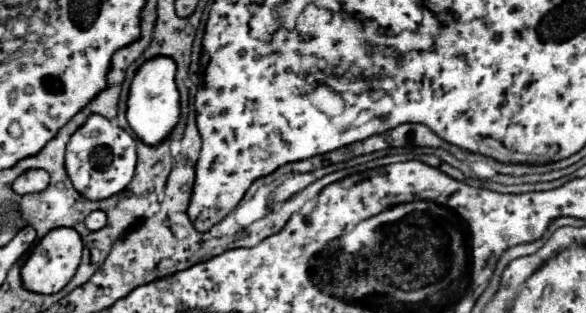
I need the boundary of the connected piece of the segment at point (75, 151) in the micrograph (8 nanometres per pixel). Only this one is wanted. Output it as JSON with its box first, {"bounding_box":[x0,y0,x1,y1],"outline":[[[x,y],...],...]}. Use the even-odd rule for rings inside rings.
{"bounding_box":[66,114,136,200],"outline":[[[92,114],[66,146],[66,172],[74,188],[88,200],[104,200],[122,192],[134,176],[136,142],[134,138],[100,114]]]}

